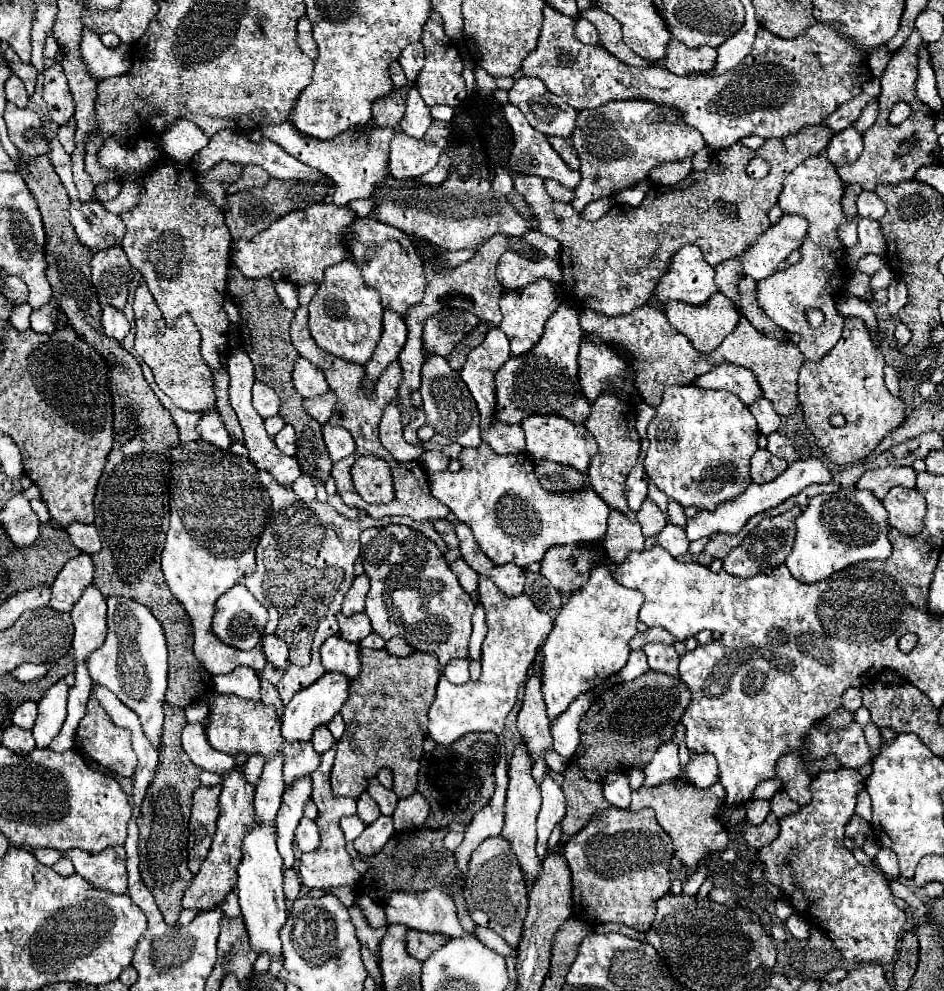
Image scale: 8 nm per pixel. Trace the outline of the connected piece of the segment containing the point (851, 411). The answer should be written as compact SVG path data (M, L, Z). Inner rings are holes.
M845 320L843 336L837 346L823 360L805 362L801 366L797 398L803 408L803 422L811 436L815 436L827 462L847 466L863 460L905 420L905 402L887 390L883 366L883 354L871 346L863 320ZM835 412L845 416L847 424L843 428L829 424L829 416Z

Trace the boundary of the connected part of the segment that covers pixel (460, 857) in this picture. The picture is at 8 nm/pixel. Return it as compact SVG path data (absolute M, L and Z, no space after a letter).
M501 754L499 764L495 766L495 778L497 778L495 794L493 794L491 802L489 802L483 810L479 810L479 812L477 812L477 816L473 816L471 824L467 826L467 832L465 832L465 840L463 840L463 844L455 850L457 866L459 866L459 870L463 872L463 878L465 878L465 872L467 872L467 860L469 860L471 852L473 852L473 850L475 850L475 848L485 840L485 838L489 838L489 836L497 836L497 834L501 834L501 830L503 830L503 818L505 818L505 792L507 792L507 784L509 784L507 766L509 766L509 760L507 760L507 756L505 756L505 754Z

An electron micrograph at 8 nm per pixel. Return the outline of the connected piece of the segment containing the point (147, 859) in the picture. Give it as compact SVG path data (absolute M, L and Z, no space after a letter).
M163 704L165 724L163 724L163 742L159 750L159 764L155 778L147 788L147 794L141 804L139 824L139 856L141 856L141 878L145 886L157 900L157 906L169 926L177 924L181 912L181 898L185 888L191 884L193 874L187 868L187 824L191 814L191 798L199 788L201 768L195 766L181 746L181 730L185 728L183 708Z

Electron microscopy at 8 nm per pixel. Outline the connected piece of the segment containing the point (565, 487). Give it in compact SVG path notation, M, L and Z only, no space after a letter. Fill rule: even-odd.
M537 460L535 462L535 474L539 478L539 484L557 494L575 492L589 484L589 478L585 472L579 472L567 464L557 464L549 460Z

